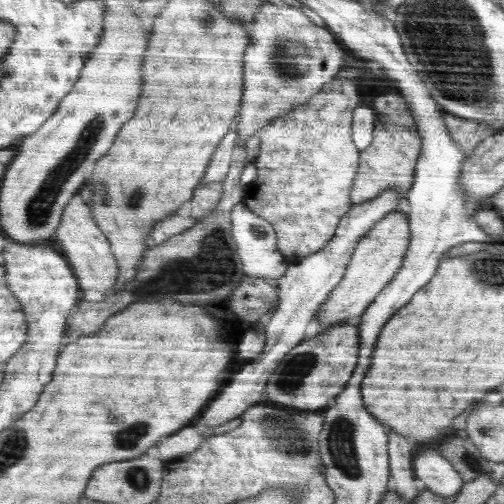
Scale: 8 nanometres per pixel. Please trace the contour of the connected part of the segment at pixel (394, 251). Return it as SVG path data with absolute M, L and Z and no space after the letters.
M406 209L394 210L379 220L366 233L366 236L356 243L352 258L340 283L330 292L312 323L307 326L305 341L320 335L321 328L326 328L330 324L345 323L360 318L376 300L378 293L382 292L382 289L390 284L390 281L394 280L394 277L400 272L409 252L411 240L412 232L408 226Z

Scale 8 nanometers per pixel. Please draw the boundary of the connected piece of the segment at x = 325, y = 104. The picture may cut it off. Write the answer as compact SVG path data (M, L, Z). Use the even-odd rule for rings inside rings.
M333 79L326 84L320 93L316 96L310 97L306 104L300 105L297 109L292 110L290 113L278 117L277 120L270 121L270 124L266 125L265 128L258 130L256 134L260 140L260 146L258 149L258 156L252 160L257 168L257 177L254 181L246 184L243 202L246 204L246 208L250 212L254 212L264 218L266 222L270 222L270 226L275 230L276 244L280 254L286 258L286 261L290 263L297 262L298 260L304 260L311 254L317 253L321 249L324 249L330 240L336 236L338 225L341 222L341 218L352 209L352 202L350 202L350 188L352 188L352 182L354 182L354 176L356 176L356 170L358 170L358 148L356 144L352 144L353 137L353 124L352 114L354 110L360 104L360 98L358 98L358 92L354 90L354 81Z

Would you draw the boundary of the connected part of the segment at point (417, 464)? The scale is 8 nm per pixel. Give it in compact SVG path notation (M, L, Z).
M430 447L422 448L415 456L412 460L415 476L425 484L425 488L446 498L447 502L451 501L465 483L460 473L448 459Z

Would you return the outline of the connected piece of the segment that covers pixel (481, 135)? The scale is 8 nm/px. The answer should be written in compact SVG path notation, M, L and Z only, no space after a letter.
M441 112L441 114L445 118L446 127L449 128L454 142L465 152L471 153L482 141L495 134L495 131L486 124L458 118L445 112Z

